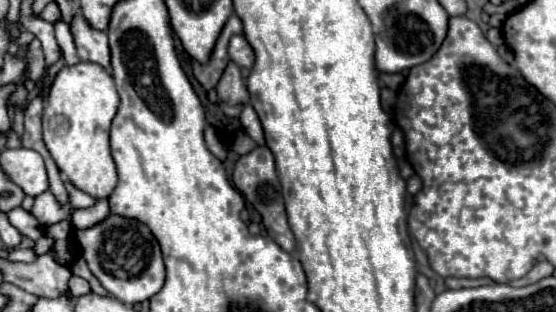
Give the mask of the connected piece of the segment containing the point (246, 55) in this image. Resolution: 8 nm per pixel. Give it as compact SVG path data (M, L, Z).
M238 34L238 36L234 36L234 38L230 40L228 52L230 52L230 58L232 58L238 66L242 66L242 68L252 68L256 56L254 56L252 46L248 44L248 40L246 40L242 34Z

